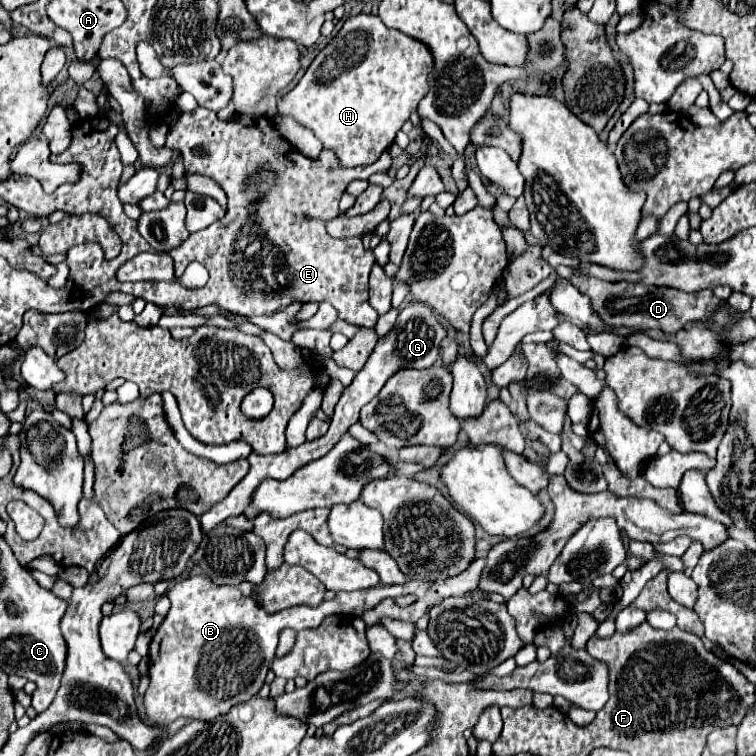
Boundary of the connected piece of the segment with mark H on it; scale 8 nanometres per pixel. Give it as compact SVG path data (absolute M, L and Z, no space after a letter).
M357 14L355 18L345 20L345 24L343 24L341 30L337 32L337 36L315 56L315 60L313 60L311 66L305 70L305 74L303 74L303 78L299 80L299 84L297 84L291 92L287 92L287 94L277 102L277 114L271 118L271 126L275 128L277 138L279 138L279 140L285 140L285 136L279 136L281 126L279 126L277 118L281 118L281 116L293 116L293 120L297 120L301 126L313 130L313 134L321 140L323 148L331 149L335 154L339 154L339 160L341 160L343 166L353 168L353 166L367 166L367 164L373 164L373 162L395 142L395 136L397 136L397 132L401 130L401 126L409 120L409 116L417 110L417 104L421 102L421 98L429 92L429 72L431 72L431 70L433 70L433 54L429 52L429 48L427 48L425 44L421 44L421 42L415 40L415 38L409 38L407 34L403 34L403 32L399 32L399 30L387 28L387 26L381 22L379 16Z

